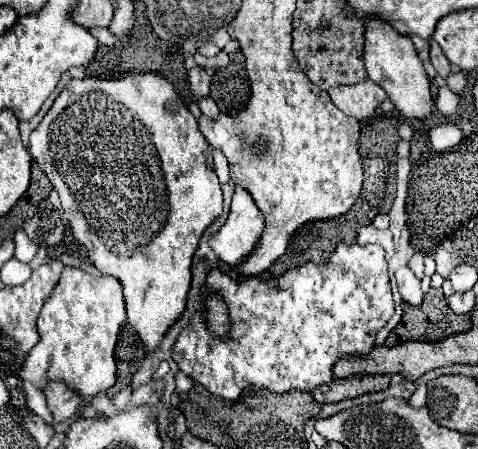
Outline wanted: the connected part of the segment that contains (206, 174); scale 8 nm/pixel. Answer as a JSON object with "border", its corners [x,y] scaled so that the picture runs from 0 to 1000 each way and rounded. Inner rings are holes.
{"border":[[[289,160],[289,165],[268,165],[259,174],[247,178],[205,178],[205,174],[172,174],[172,178],[146,178],[146,187],[126,205],[126,214],[113,223],[109,241],[100,245],[100,254],[92,258],[92,267],[79,276],[79,285],[63,298],[63,325],[59,325],[67,352],[79,361],[79,370],[88,374],[88,383],[100,392],[100,401],[109,405],[113,423],[121,428],[126,445],[130,445],[130,468],[134,481],[146,499],[146,512],[155,521],[155,530],[163,539],[176,543],[176,552],[184,557],[184,570],[192,579],[192,588],[226,615],[238,615],[251,624],[255,641],[259,641],[259,668],[264,668],[264,699],[268,699],[268,722],[293,744],[305,780],[322,780],[343,739],[356,731],[356,722],[364,722],[377,699],[389,686],[389,659],[397,646],[397,624],[402,624],[402,606],[397,606],[397,588],[402,588],[402,570],[414,552],[414,535],[423,526],[423,517],[444,499],[444,490],[464,472],[464,423],[460,423],[460,405],[456,392],[448,383],[448,365],[444,365],[444,334],[435,330],[431,307],[423,303],[416,290],[410,263],[402,258],[402,249],[393,245],[393,236],[381,227],[377,209],[364,200],[364,192],[339,174],[335,165],[322,160]],[[331,432],[351,432],[343,437],[339,450],[339,472],[326,481],[318,472],[331,472]]]}

